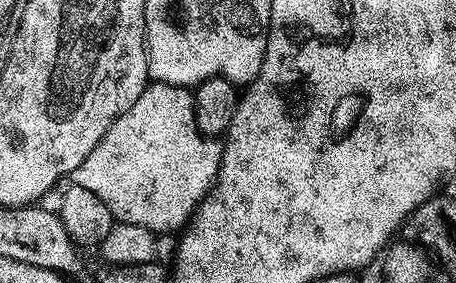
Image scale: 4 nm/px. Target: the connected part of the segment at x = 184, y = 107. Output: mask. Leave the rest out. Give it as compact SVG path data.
M153 81L145 86L143 95L139 95L139 99L135 99L135 103L131 103L131 107L127 107L127 111L123 111L123 115L119 115L119 119L115 119L115 123L111 123L111 127L107 127L107 131L101 142L95 147L95 151L91 151L91 155L87 155L87 159L83 159L83 163L79 167L75 167L75 171L71 174L71 181L72 184L84 187L86 191L95 191L95 195L99 195L99 199L103 199L103 203L107 203L107 211L111 211L114 222L147 227L156 235L173 233L181 224L182 228L192 218L197 211L197 206L209 196L209 192L217 180L217 172L221 167L222 148L222 142L216 136L206 136L197 125L193 93L186 86Z

